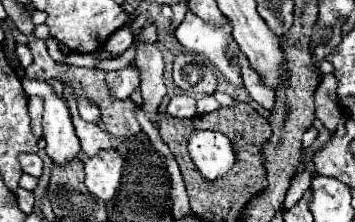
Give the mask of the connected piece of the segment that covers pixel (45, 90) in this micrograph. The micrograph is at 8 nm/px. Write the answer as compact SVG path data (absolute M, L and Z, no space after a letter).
M23 77L21 83L27 95L43 99L43 137L47 141L47 155L57 165L69 163L81 151L81 145L79 137L75 135L67 103L57 97L53 87L45 81Z

